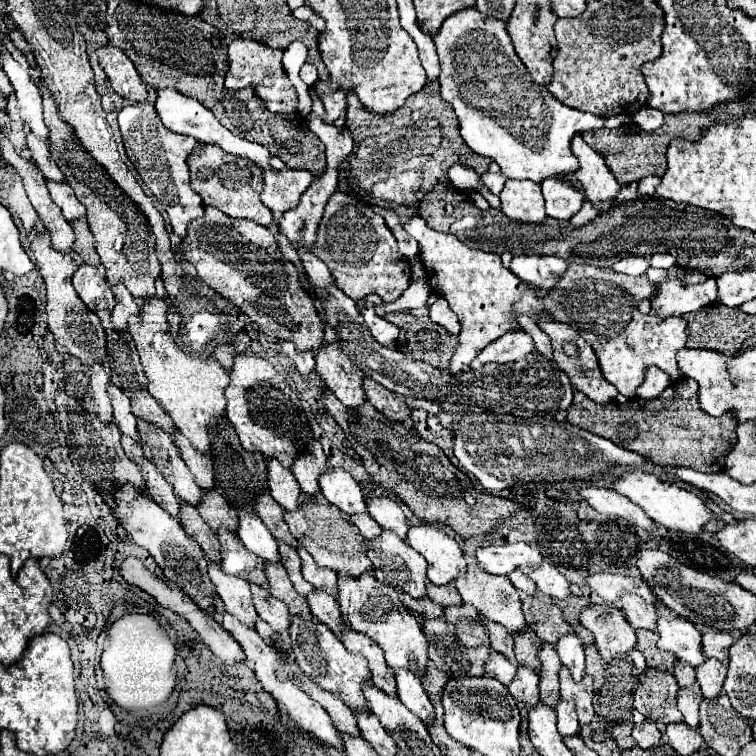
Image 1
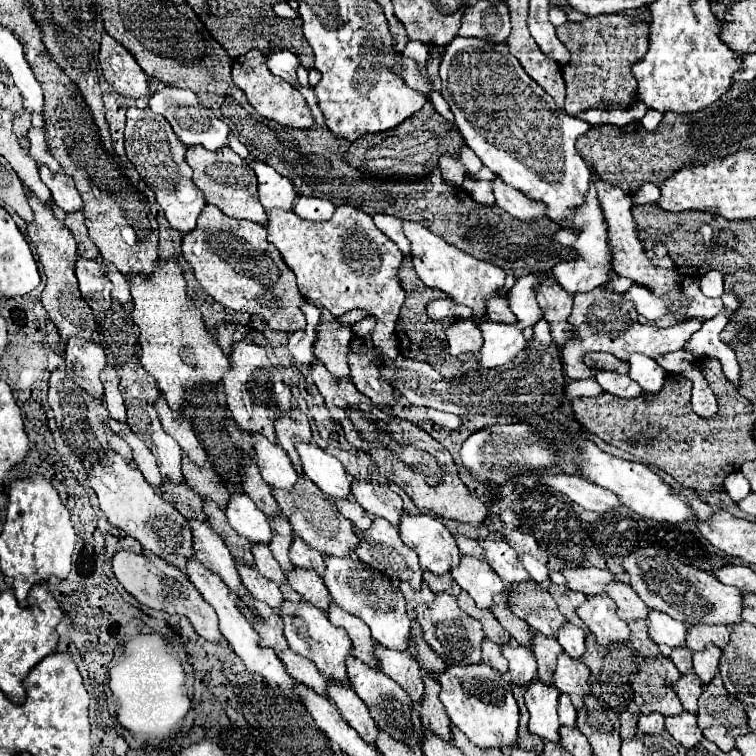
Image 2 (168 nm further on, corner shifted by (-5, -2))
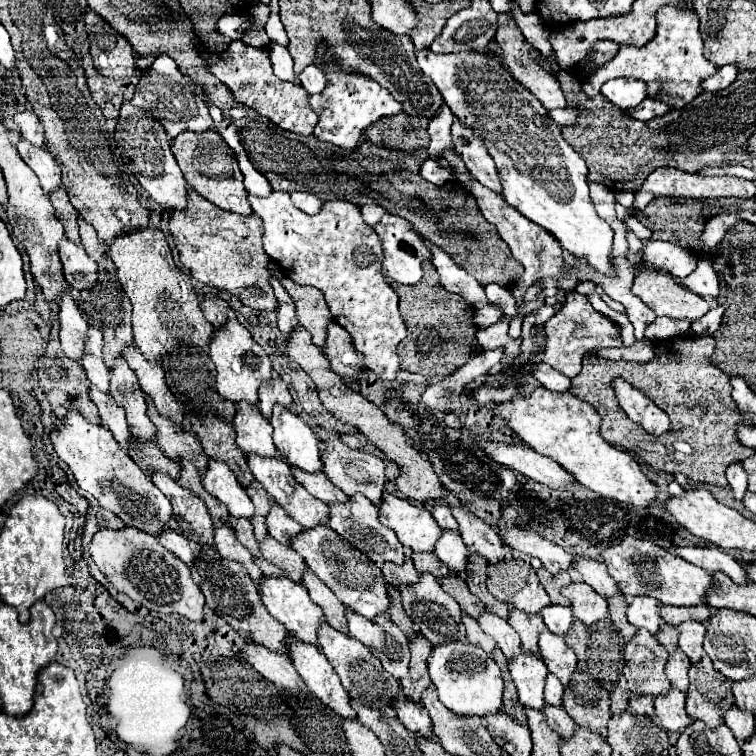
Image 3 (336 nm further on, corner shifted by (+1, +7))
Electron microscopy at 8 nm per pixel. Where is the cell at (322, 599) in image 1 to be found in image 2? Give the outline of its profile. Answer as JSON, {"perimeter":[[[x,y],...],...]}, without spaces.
{"perimeter":[[[294,567],[294,571],[288,575],[288,583],[292,585],[294,591],[298,591],[302,595],[302,599],[306,599],[308,603],[312,603],[314,607],[318,607],[322,611],[328,611],[332,597],[320,575],[316,575],[314,571],[308,571],[308,569]]]}

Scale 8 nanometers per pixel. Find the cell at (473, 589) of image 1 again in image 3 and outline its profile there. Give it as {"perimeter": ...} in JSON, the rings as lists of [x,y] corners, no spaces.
{"perimeter":[[[442,530],[442,536],[438,538],[438,544],[434,548],[434,554],[452,570],[452,572],[466,572],[468,562],[468,548],[458,536],[458,532]]]}

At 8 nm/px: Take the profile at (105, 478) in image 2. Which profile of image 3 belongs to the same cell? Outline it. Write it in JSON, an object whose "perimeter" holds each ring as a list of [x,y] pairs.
{"perimeter":[[[70,410],[62,422],[54,424],[50,434],[58,458],[70,466],[78,486],[92,494],[102,508],[114,512],[126,526],[134,526],[154,536],[166,528],[166,522],[172,516],[170,500],[152,484],[104,424],[92,424],[78,410]]]}

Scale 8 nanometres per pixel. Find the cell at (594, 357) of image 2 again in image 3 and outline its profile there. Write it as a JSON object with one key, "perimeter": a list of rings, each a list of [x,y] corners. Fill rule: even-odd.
{"perimeter":[[[686,334],[674,336],[670,340],[662,340],[660,344],[654,344],[654,352],[656,352],[656,358],[650,362],[644,362],[644,364],[632,361],[584,360],[580,374],[572,380],[570,392],[574,396],[590,402],[598,410],[598,414],[602,416],[600,434],[612,446],[620,446],[626,452],[640,456],[646,464],[650,464],[656,470],[662,470],[668,474],[682,472],[692,482],[728,486],[726,476],[724,476],[726,468],[738,460],[752,456],[754,450],[748,450],[736,442],[736,422],[740,420],[740,412],[730,396],[732,388],[730,388],[728,376],[720,368],[710,364],[710,356],[714,352],[714,338],[712,336],[694,336],[694,340],[690,340],[690,336],[686,336]],[[614,378],[624,378],[634,388],[642,390],[658,408],[662,408],[670,416],[670,430],[664,436],[650,436],[648,432],[644,432],[644,428],[640,428],[626,416],[626,412],[620,408],[620,404],[616,400],[616,392],[612,388]]]}

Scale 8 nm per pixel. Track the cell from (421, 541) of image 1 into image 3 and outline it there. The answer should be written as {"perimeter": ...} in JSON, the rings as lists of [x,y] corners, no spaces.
{"perimeter":[[[384,492],[378,514],[380,522],[392,528],[404,546],[416,552],[434,552],[434,544],[442,530],[424,506]]]}

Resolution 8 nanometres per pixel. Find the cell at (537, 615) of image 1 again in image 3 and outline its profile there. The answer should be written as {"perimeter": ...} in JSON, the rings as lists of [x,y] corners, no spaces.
{"perimeter":[[[508,556],[498,564],[488,564],[486,568],[488,590],[502,602],[528,612],[538,614],[550,604],[544,586],[538,582],[534,568],[520,556]]]}

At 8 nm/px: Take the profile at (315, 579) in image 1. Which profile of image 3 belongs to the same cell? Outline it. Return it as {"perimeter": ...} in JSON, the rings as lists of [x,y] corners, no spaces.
{"perimeter":[[[270,498],[270,512],[266,516],[266,528],[274,540],[278,540],[280,544],[286,544],[286,546],[290,546],[292,534],[302,532],[302,526],[296,520],[292,520],[288,516],[288,512],[280,504],[276,504],[272,498]]]}

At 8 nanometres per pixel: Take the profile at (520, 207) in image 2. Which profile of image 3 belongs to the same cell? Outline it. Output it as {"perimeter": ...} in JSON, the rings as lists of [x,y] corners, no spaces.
{"perimeter":[[[454,120],[454,124],[452,124],[452,142],[454,142],[456,154],[464,160],[470,174],[480,184],[484,184],[486,188],[490,188],[494,192],[502,192],[494,160],[486,152],[482,140],[478,136],[474,136],[472,128],[464,126],[460,120]]]}

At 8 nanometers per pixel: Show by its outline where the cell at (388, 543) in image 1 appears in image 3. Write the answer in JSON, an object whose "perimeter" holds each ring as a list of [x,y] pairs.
{"perimeter":[[[362,494],[350,496],[346,504],[330,504],[330,528],[334,528],[342,538],[346,538],[352,546],[356,546],[378,566],[384,562],[394,562],[394,564],[404,562],[404,548],[396,538],[394,530],[380,524],[378,508]]]}

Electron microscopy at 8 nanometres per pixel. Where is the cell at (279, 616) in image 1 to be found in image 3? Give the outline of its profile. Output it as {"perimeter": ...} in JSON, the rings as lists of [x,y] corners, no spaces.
{"perimeter":[[[214,522],[214,540],[216,540],[216,548],[218,548],[218,552],[220,552],[222,558],[238,560],[240,564],[244,564],[244,568],[248,570],[250,578],[254,582],[260,582],[260,578],[262,578],[260,568],[254,564],[250,552],[238,542],[238,538],[234,536],[234,530],[232,530],[230,524]]]}

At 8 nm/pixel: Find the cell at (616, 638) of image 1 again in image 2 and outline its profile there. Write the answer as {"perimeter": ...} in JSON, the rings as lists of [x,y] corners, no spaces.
{"perimeter":[[[608,595],[588,597],[576,613],[602,647],[608,647],[610,643],[626,643],[630,639],[630,627],[616,615],[616,603]]]}

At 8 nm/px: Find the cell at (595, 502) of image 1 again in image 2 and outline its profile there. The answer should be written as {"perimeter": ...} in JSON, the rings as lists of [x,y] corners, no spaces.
{"perimeter":[[[546,475],[542,477],[542,483],[550,485],[554,491],[568,495],[574,503],[590,511],[606,513],[610,509],[622,507],[620,497],[616,497],[614,493],[608,493],[598,485],[592,485],[592,481],[580,475]]]}

